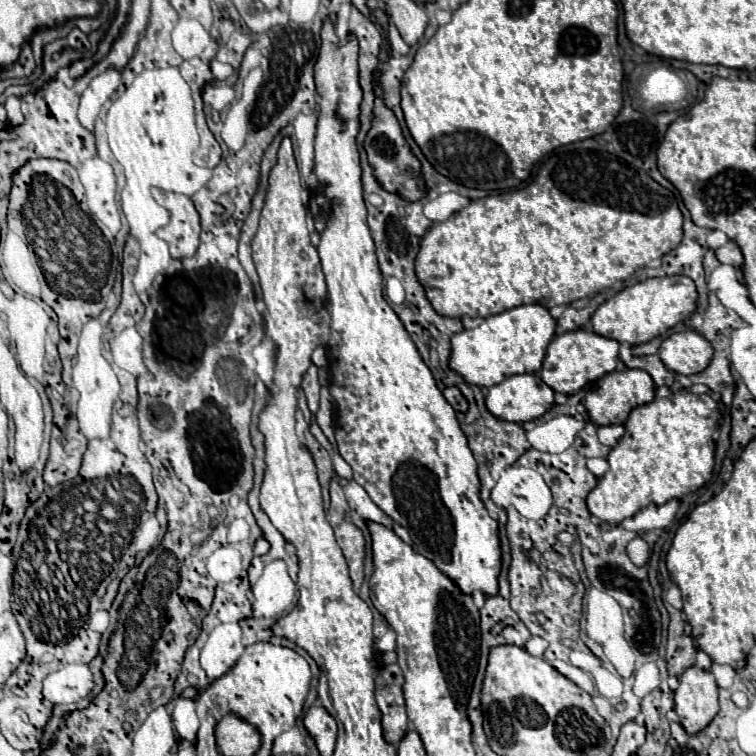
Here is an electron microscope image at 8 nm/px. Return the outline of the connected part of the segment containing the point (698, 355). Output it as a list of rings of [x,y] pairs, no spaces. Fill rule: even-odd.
[[[697,330],[675,332],[663,340],[659,348],[659,358],[663,364],[677,374],[697,374],[703,372],[713,356],[713,346]]]

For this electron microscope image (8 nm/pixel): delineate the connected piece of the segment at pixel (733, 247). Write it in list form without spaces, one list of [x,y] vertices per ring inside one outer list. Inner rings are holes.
[[[727,242],[725,246],[721,246],[717,250],[717,260],[723,262],[723,264],[731,264],[735,268],[743,266],[743,254],[741,254],[741,250],[735,242]]]

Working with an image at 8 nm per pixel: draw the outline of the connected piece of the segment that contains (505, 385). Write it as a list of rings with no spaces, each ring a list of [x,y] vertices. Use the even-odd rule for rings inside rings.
[[[521,374],[491,386],[485,404],[497,418],[523,424],[541,418],[555,404],[555,392],[537,374]]]

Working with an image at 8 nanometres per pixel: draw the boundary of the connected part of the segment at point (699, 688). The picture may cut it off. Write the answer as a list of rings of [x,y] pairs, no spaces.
[[[697,666],[685,670],[675,690],[675,712],[687,734],[705,730],[719,712],[715,676]]]

